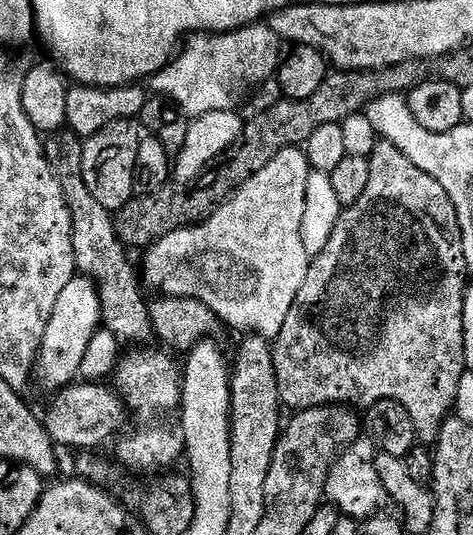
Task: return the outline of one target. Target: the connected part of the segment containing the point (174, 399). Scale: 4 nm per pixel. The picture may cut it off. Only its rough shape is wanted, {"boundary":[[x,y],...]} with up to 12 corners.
{"boundary":[[153,346],[122,355],[115,391],[137,429],[116,463],[157,472],[184,457],[169,415],[182,369]]}

